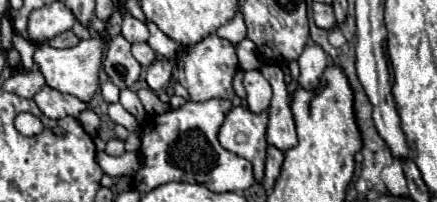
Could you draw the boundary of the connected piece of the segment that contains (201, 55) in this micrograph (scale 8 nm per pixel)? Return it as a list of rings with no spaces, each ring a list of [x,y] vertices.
[[[211,34],[191,48],[181,48],[181,52],[173,58],[173,62],[175,62],[173,78],[179,84],[187,86],[191,100],[195,100],[195,102],[205,102],[205,100],[211,100],[211,98],[231,100],[235,96],[231,80],[237,72],[239,60],[237,60],[237,54],[235,54],[235,46],[231,42]]]

